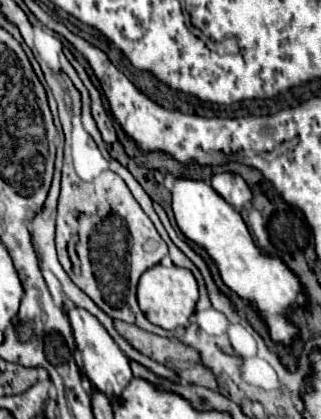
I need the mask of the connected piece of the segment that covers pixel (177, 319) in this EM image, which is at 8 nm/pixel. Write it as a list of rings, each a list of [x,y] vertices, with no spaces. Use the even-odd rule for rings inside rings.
[[[155,265],[149,271],[145,271],[139,279],[139,289],[137,289],[137,299],[143,315],[163,327],[163,329],[177,329],[177,327],[187,327],[189,317],[195,311],[195,303],[199,299],[199,285],[197,279],[189,269],[183,267],[165,267],[165,265]]]

